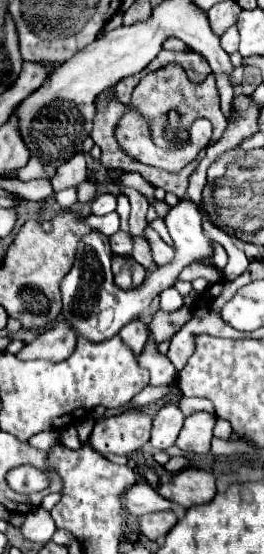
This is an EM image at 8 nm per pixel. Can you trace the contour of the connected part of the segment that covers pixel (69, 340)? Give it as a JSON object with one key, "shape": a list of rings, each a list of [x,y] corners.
{"shape":[[[58,323],[50,331],[40,333],[32,343],[26,343],[22,351],[16,355],[22,361],[28,359],[44,359],[44,361],[64,361],[76,347],[76,333],[68,323]]]}

